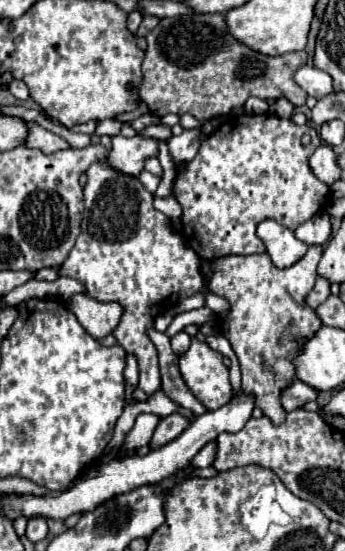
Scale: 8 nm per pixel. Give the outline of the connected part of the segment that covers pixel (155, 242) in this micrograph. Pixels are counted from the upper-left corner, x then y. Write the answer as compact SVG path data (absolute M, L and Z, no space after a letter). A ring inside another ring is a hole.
M107 160L93 162L87 170L85 184L85 212L81 222L81 234L69 252L67 260L57 268L59 276L69 276L85 286L85 296L99 302L117 302L123 308L121 320L113 330L117 344L123 346L129 354L137 358L139 364L139 388L145 394L155 394L161 388L157 350L147 336L147 330L153 328L155 318L173 308L181 298L187 298L199 290L205 290L203 276L199 268L199 256L187 246L187 242L173 232L169 218L153 208L153 194L139 182L137 176L123 174L107 164Z

